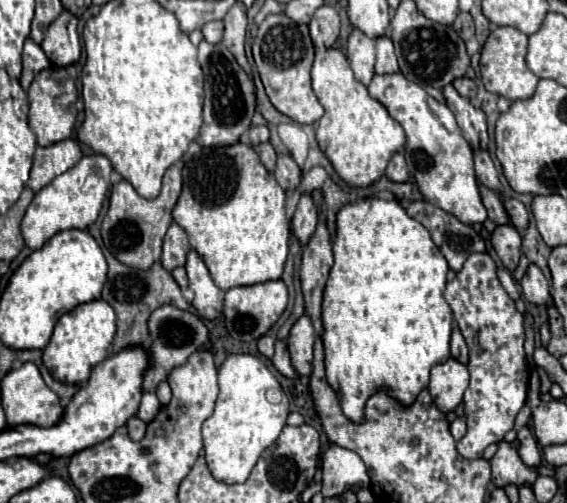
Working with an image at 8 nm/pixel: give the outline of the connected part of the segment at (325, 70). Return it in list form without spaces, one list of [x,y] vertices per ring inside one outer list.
[[[336,49],[316,53],[312,65],[312,87],[324,107],[324,115],[316,127],[320,151],[350,187],[368,187],[376,183],[384,175],[392,155],[404,149],[404,129],[388,115],[380,101],[368,95],[366,85],[356,81],[348,59]]]

